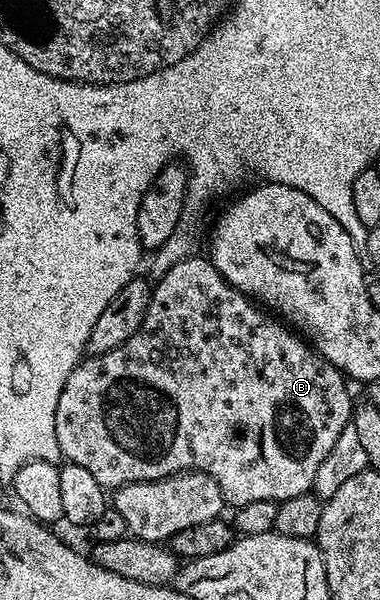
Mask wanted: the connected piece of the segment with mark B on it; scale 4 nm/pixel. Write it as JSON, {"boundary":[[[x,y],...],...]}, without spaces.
{"boundary":[[[198,257],[180,260],[166,276],[156,282],[150,291],[144,324],[136,328],[136,336],[120,344],[120,348],[112,348],[112,352],[83,357],[72,376],[68,376],[68,384],[64,384],[64,392],[60,392],[60,404],[56,404],[56,440],[60,444],[60,452],[67,463],[80,464],[80,468],[92,472],[96,484],[103,488],[127,486],[129,482],[154,482],[172,474],[197,472],[216,479],[223,503],[230,505],[231,502],[234,508],[252,504],[256,500],[282,503],[289,498],[300,497],[313,487],[320,464],[331,452],[344,426],[352,422],[352,401],[350,390],[346,387],[347,379],[342,371],[307,345],[293,329],[287,328],[277,317],[259,308],[235,286],[229,286],[209,257]]]}

